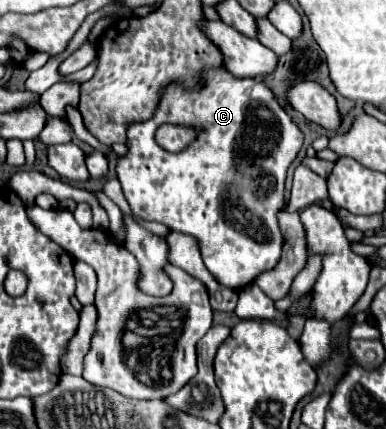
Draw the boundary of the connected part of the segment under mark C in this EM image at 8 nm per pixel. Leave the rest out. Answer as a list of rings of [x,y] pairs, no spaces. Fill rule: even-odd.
[[[208,70],[204,88],[194,92],[168,86],[158,110],[146,122],[136,122],[128,130],[128,154],[118,160],[116,172],[124,196],[132,212],[144,220],[162,222],[172,230],[192,234],[200,242],[206,268],[218,284],[242,290],[252,284],[262,270],[276,268],[284,236],[278,226],[278,212],[284,210],[284,180],[290,162],[302,146],[302,132],[280,108],[274,94],[262,80],[234,78],[224,70]],[[160,124],[198,124],[198,138],[182,152],[172,154],[154,142],[154,132]]]

